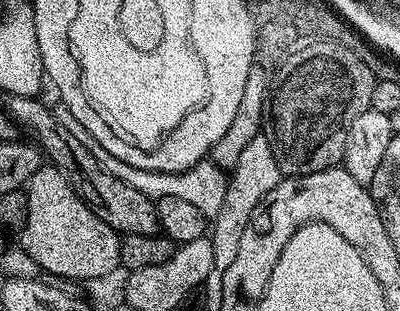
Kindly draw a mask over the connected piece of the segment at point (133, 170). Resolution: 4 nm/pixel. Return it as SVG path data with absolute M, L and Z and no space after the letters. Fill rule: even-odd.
M60 107L57 115L61 126L65 126L65 130L69 130L69 134L73 134L73 138L77 138L85 147L91 149L95 161L109 174L113 174L113 178L121 178L121 182L129 182L129 186L133 186L133 190L141 190L141 194L145 194L150 200L156 202L161 198L182 198L185 202L197 206L197 210L201 210L201 214L205 217L214 218L220 213L220 207L224 203L228 173L224 169L218 168L214 160L210 158L202 160L184 172L141 170L137 166L129 166L129 162L109 154L109 150L96 146L93 137L84 130L81 122L77 122L77 118L73 118L73 114L69 114L67 108Z

